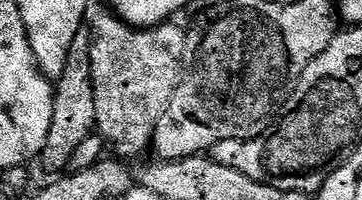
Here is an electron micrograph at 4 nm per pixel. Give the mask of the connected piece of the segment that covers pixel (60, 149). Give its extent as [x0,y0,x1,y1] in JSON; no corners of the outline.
[40,28,96,176]

